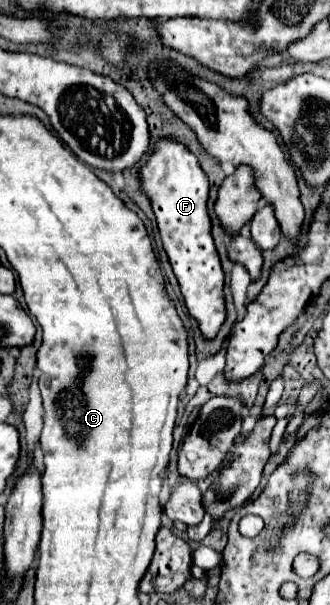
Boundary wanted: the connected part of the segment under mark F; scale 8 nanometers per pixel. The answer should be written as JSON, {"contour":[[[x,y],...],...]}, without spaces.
{"contour":[[[161,137],[147,163],[139,169],[141,193],[149,197],[157,219],[163,249],[169,255],[173,273],[181,285],[185,307],[199,323],[205,339],[213,339],[225,321],[225,275],[211,237],[211,221],[207,215],[207,175],[199,167],[197,157],[179,141]]]}

